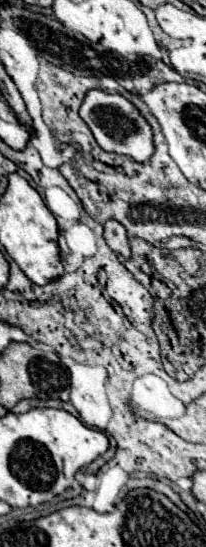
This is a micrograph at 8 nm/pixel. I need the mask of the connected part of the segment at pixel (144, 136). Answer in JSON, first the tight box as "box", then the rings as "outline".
{"box":[79,89,155,163],"outline":[[[89,89],[85,93],[83,105],[79,107],[79,115],[87,123],[97,145],[103,151],[133,157],[137,163],[147,163],[153,157],[153,153],[155,153],[153,129],[147,123],[147,119],[139,113],[139,109],[123,95],[119,95],[119,93],[111,95],[111,93],[105,93],[101,89]]]}

